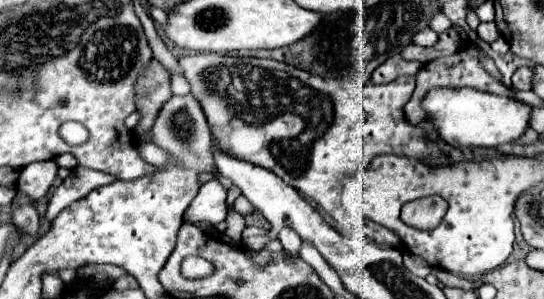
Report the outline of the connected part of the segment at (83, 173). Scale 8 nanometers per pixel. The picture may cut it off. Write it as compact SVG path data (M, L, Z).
M72 169L72 173L62 181L62 185L54 191L48 209L44 213L44 217L48 221L54 221L56 215L66 209L70 203L86 197L90 191L110 185L114 183L116 177L110 173L102 173L102 171L94 171L94 169Z

